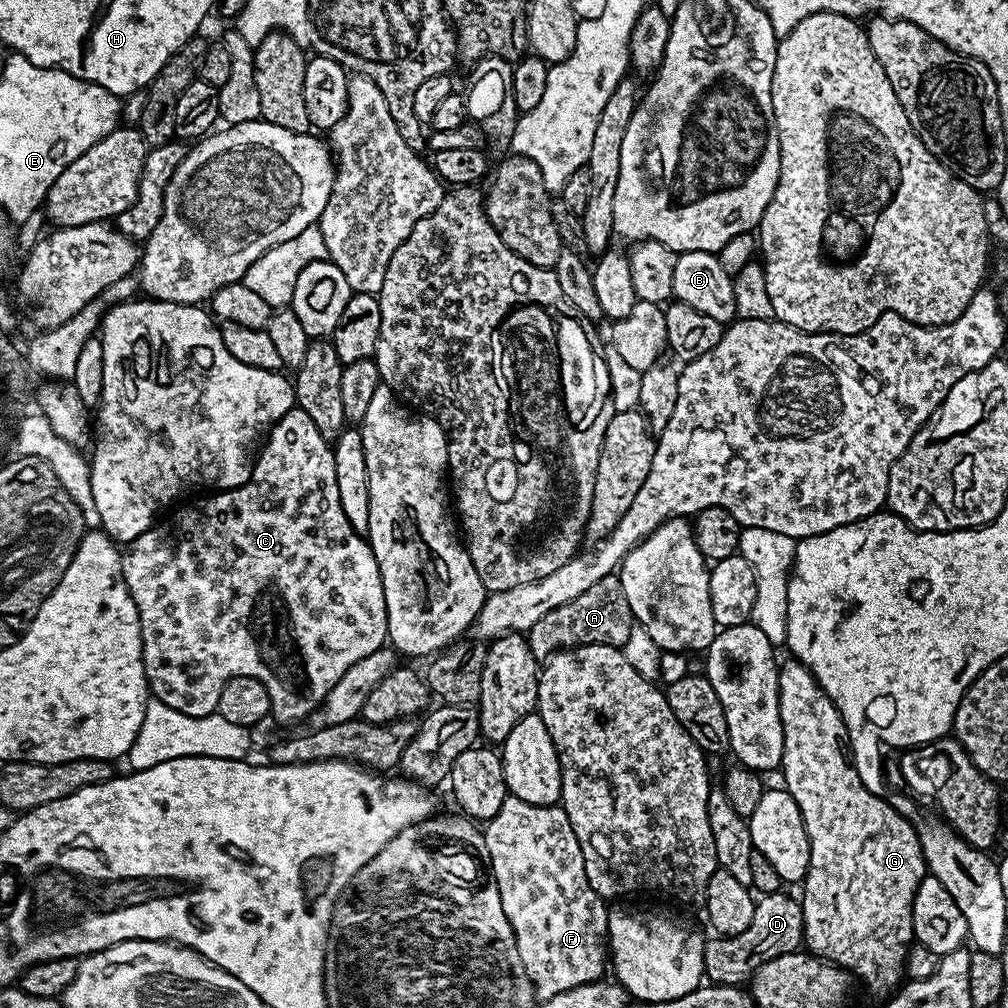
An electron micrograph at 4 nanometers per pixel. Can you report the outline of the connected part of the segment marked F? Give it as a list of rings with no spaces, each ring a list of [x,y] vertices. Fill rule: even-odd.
[[[509,794],[506,802],[502,802],[502,810],[483,825],[482,831],[488,851],[486,860],[502,898],[502,910],[516,935],[516,960],[524,967],[537,1001],[549,1000],[583,984],[597,983],[603,977],[600,975],[604,964],[606,968],[610,960],[610,908],[586,878],[582,846],[574,834],[574,826],[570,826],[570,818],[566,818],[566,810],[551,804],[534,806]]]

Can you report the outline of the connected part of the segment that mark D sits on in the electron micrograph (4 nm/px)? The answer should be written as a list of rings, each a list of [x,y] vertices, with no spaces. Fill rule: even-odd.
[[[787,891],[770,892],[761,895],[756,902],[754,918],[746,930],[737,936],[716,936],[709,939],[704,946],[704,974],[712,984],[730,984],[740,986],[751,977],[757,968],[761,968],[770,958],[778,958],[787,952],[797,951],[804,939],[804,909],[801,901],[787,896]]]

